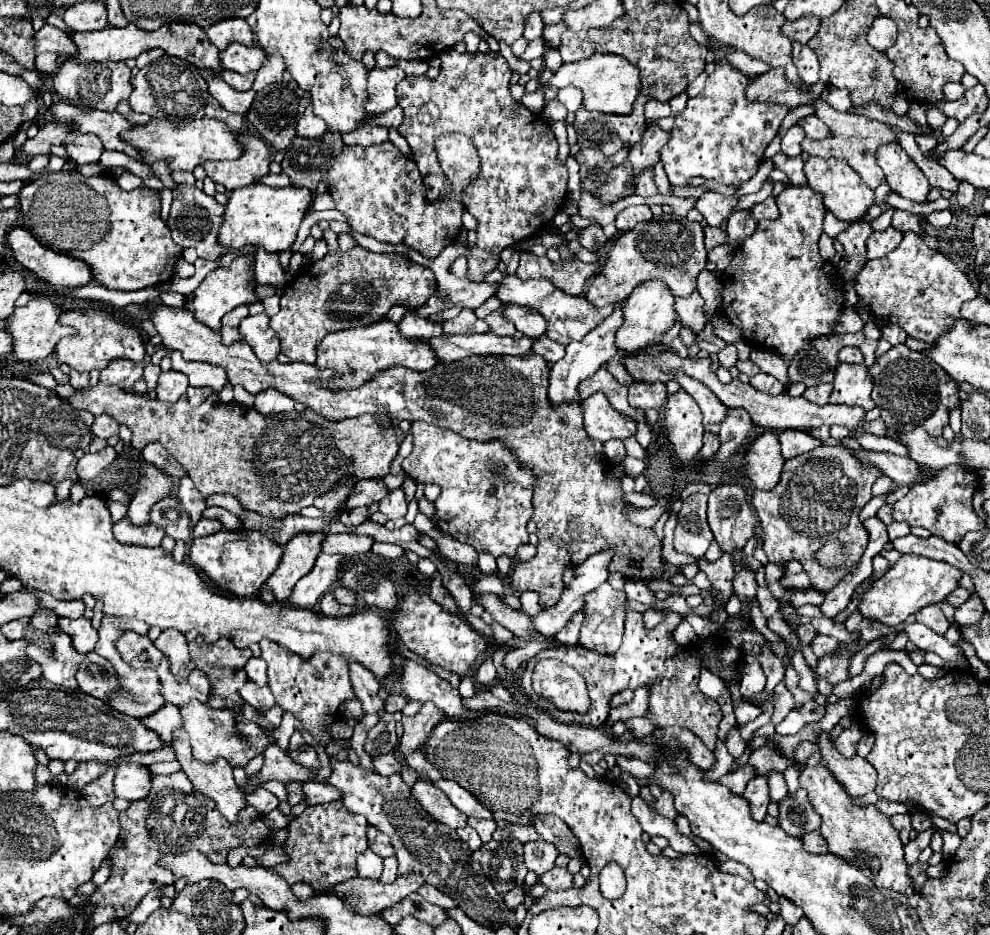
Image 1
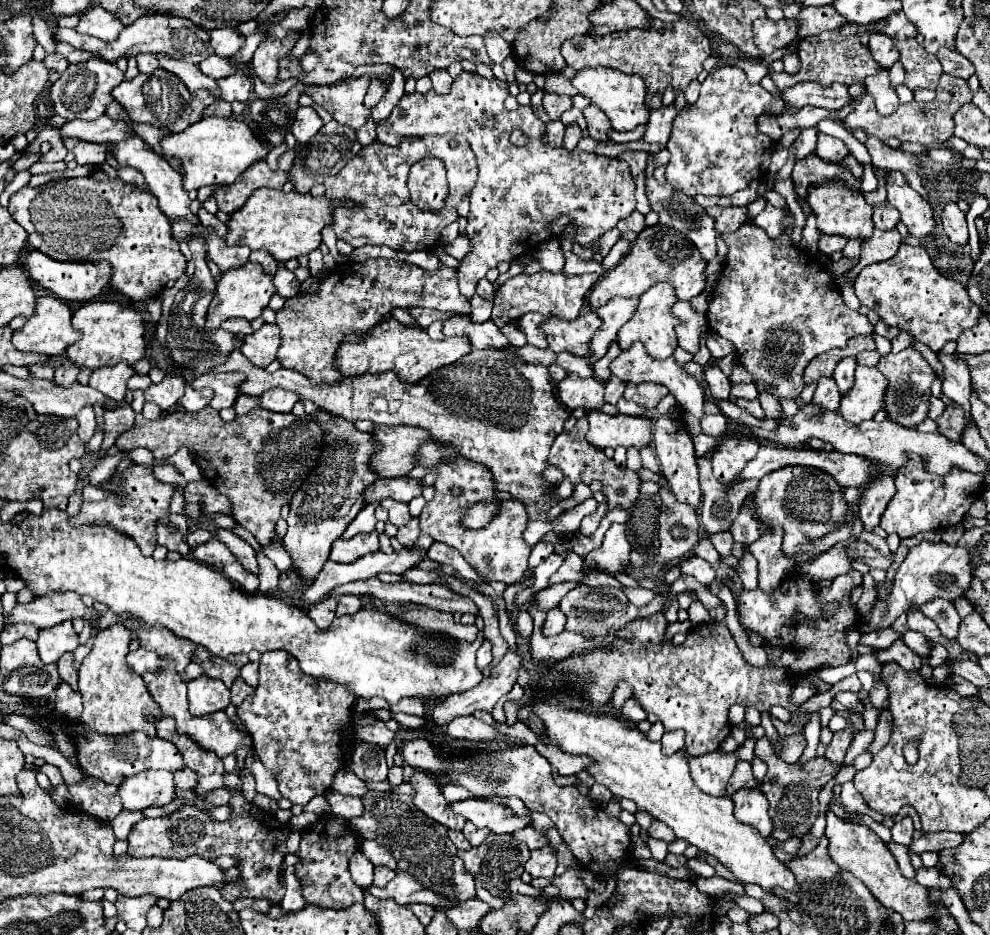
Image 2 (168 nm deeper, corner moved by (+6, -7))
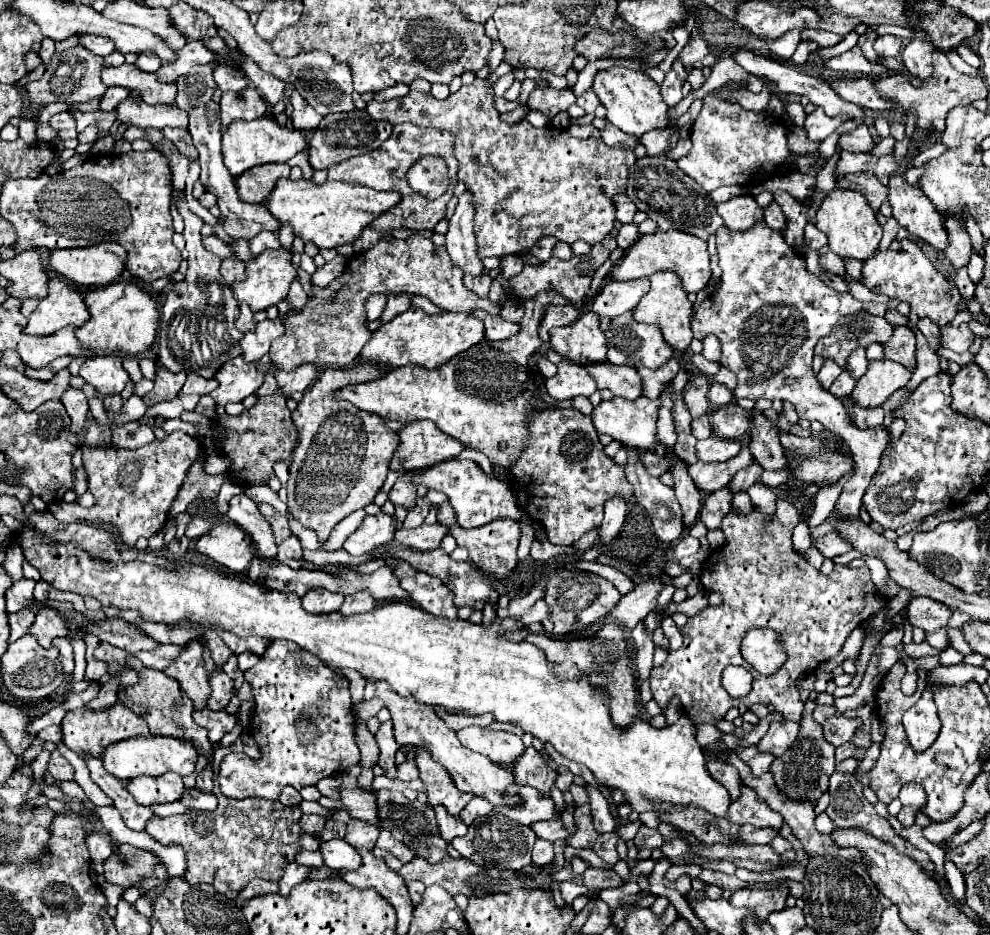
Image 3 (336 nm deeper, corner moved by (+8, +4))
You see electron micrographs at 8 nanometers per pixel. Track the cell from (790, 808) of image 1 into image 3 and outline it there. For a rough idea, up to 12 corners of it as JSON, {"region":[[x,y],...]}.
{"region":[[807,700],[799,738],[769,768],[789,800],[819,800],[835,746]]}

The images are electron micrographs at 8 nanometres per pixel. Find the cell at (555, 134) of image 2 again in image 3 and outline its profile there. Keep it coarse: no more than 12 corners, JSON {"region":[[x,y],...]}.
{"region":[[531,110],[527,114],[531,124],[537,128],[549,128],[551,118]]}

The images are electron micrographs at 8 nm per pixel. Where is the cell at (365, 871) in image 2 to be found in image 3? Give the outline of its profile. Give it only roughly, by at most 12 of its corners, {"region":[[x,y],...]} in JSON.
{"region":[[345,840],[321,842],[329,868],[357,870],[361,854]]}

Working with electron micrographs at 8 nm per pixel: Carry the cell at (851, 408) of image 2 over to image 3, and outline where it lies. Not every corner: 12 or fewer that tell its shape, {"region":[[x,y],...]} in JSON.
{"region":[[869,360],[851,406],[881,406],[911,372],[891,360]]}

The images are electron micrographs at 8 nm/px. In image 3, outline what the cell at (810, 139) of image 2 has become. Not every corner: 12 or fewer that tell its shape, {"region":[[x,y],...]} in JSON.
{"region":[[823,108],[807,114],[805,132],[811,142],[833,134],[847,116],[827,116]]}

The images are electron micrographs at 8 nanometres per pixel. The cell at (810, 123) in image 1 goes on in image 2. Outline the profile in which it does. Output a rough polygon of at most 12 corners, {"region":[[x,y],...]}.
{"region":[[819,133],[815,155],[843,161],[849,149],[843,141]]}

